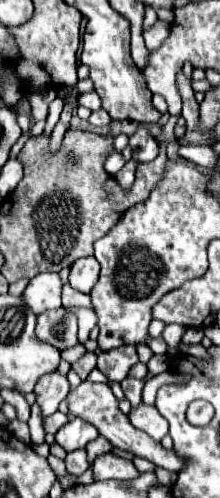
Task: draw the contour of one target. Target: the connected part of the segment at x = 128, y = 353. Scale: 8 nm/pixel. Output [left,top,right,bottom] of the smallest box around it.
[98,345,138,381]

